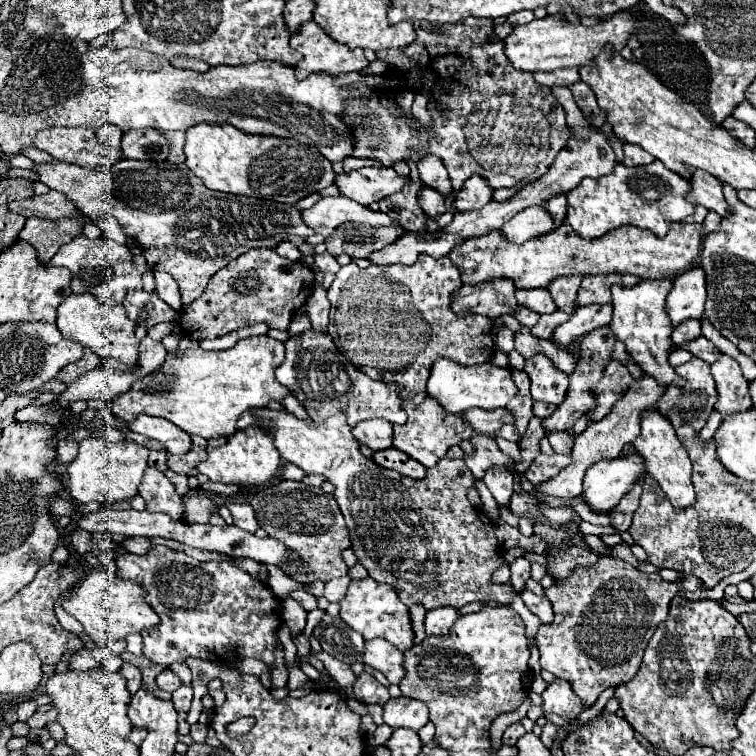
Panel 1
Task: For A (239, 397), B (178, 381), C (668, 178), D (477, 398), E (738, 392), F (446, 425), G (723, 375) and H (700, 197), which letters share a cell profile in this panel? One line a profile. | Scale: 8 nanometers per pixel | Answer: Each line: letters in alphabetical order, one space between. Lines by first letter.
A B
C
D
E G
F
H

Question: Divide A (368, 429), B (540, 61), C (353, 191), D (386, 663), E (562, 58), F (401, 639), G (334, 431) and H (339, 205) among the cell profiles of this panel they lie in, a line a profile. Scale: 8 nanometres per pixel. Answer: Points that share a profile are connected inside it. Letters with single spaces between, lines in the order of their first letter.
A
B E
C
D
F
G
H

